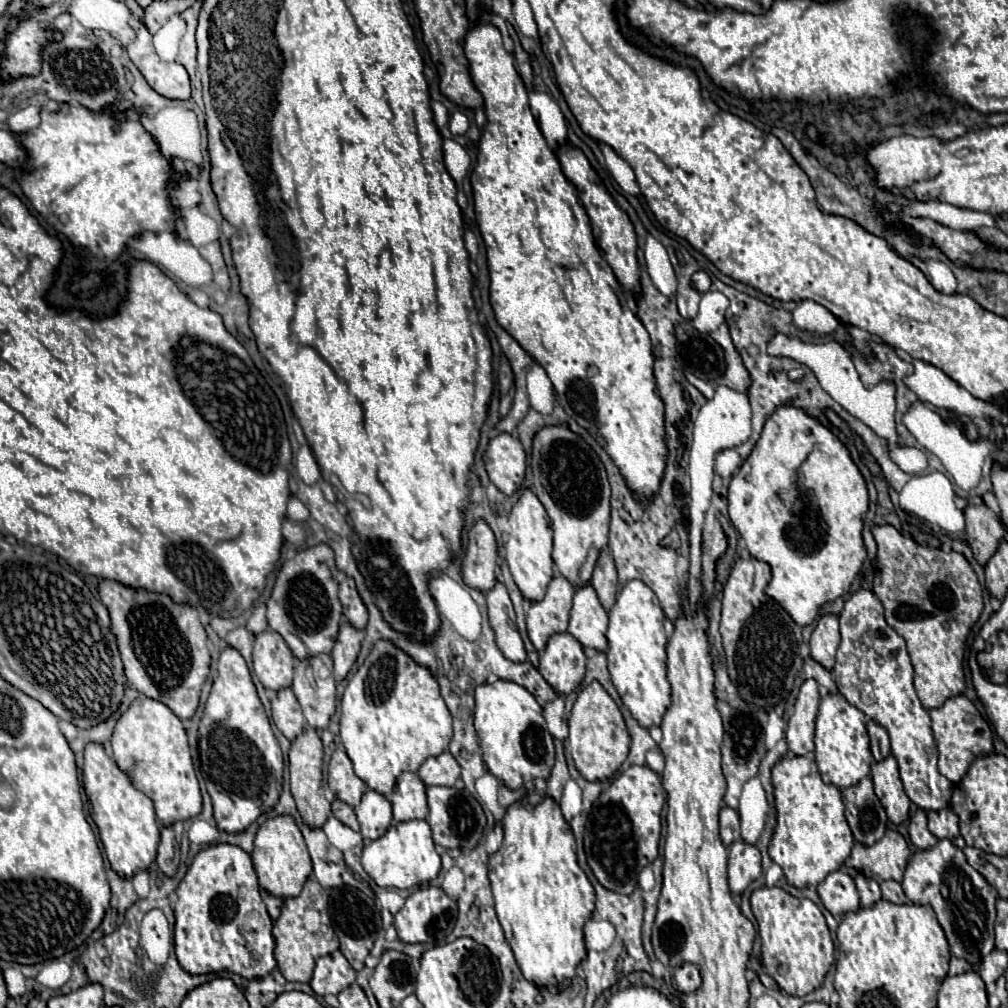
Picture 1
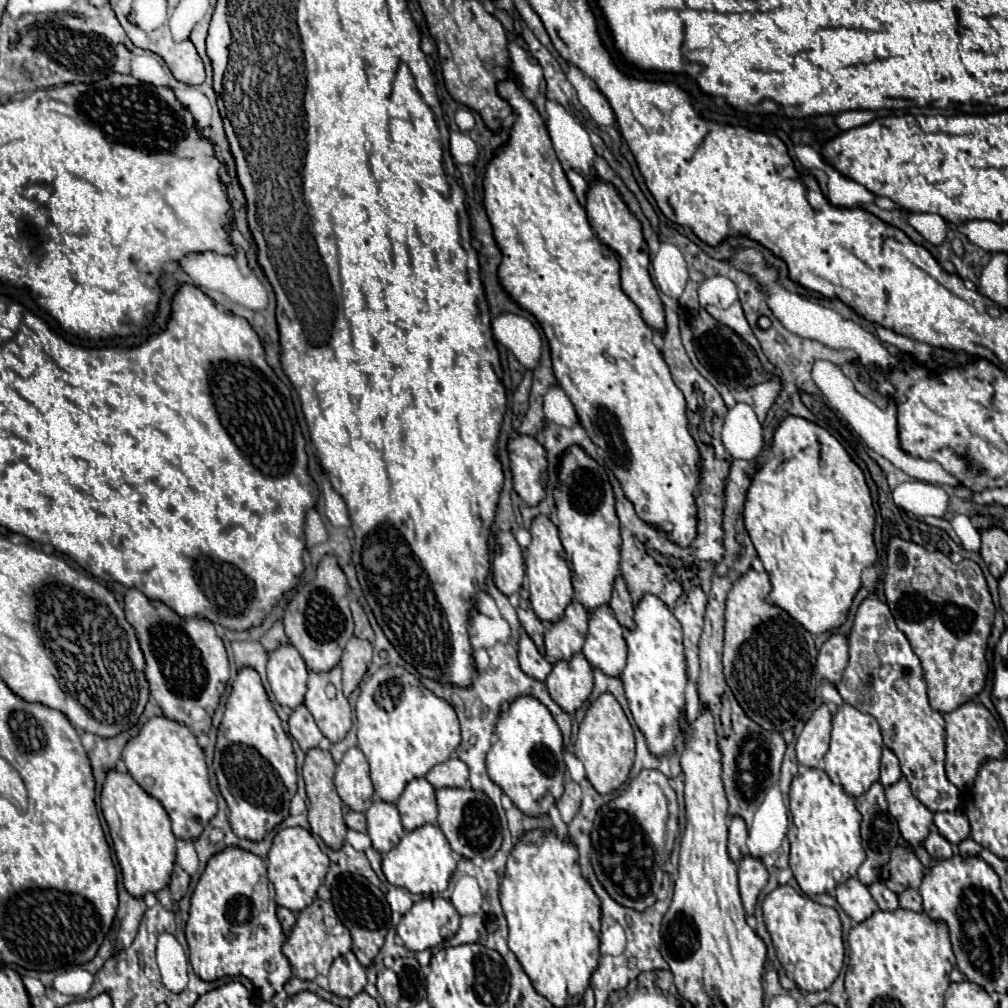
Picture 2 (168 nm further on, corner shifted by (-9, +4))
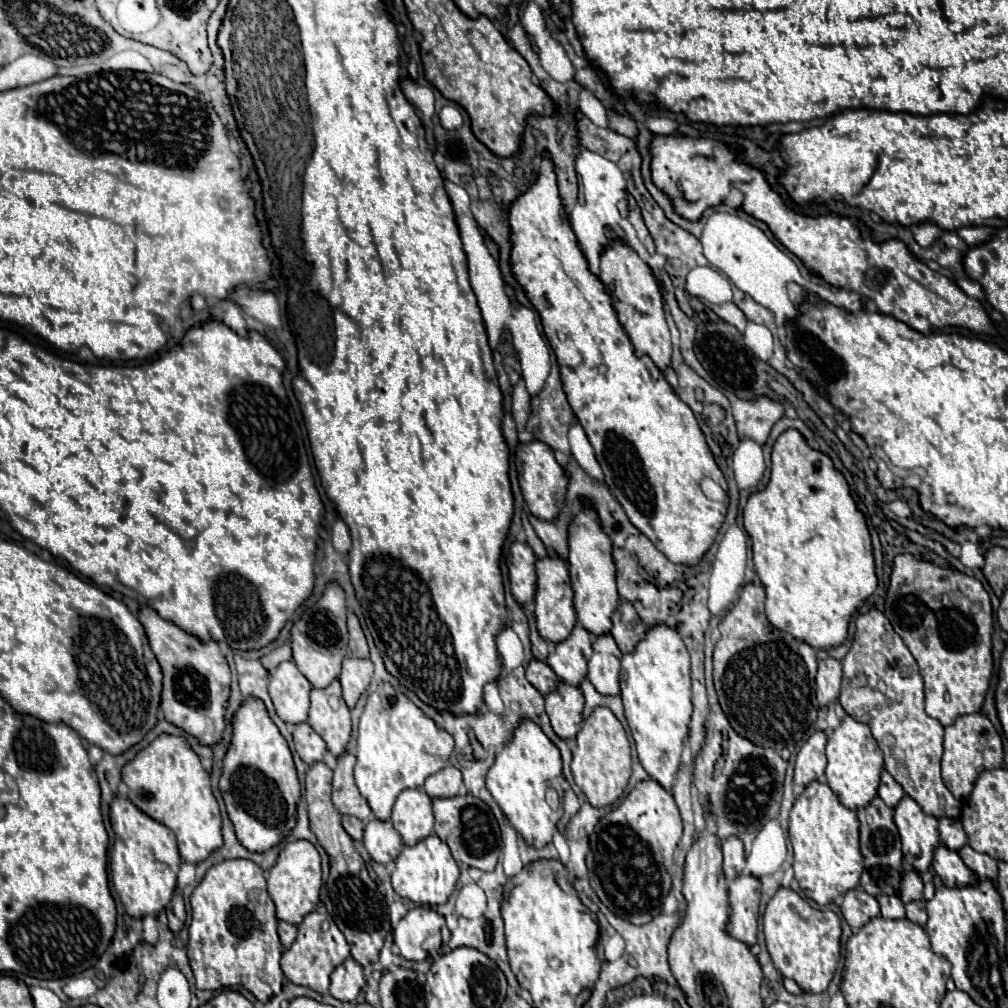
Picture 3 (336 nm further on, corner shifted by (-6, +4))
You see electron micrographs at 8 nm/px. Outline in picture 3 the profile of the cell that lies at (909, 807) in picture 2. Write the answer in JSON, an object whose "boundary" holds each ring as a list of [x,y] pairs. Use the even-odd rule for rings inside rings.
{"boundary":[[[903,796],[903,800],[893,808],[893,820],[899,828],[903,858],[917,870],[923,872],[929,868],[933,850],[939,846],[937,834],[937,818],[927,816],[911,796]]]}

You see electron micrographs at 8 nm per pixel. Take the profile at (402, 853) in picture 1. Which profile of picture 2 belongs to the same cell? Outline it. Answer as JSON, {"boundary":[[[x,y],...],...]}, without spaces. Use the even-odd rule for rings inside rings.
{"boundary":[[[426,824],[422,828],[406,832],[400,844],[392,848],[388,854],[384,854],[382,870],[390,884],[406,888],[412,894],[422,894],[422,896],[442,894],[448,888],[448,882],[456,870],[456,854],[452,852],[442,830],[434,824]]]}

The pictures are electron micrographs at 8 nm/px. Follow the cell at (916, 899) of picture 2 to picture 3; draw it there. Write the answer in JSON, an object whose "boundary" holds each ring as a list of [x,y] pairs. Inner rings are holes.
{"boundary":[[[911,902],[911,904],[905,904],[905,912],[907,912],[907,918],[911,922],[917,922],[917,924],[925,924],[927,922],[927,912],[925,912],[925,904],[923,902]]]}

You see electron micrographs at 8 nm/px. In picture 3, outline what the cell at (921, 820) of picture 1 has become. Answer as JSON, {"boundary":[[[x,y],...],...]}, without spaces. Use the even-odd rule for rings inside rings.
{"boundary":[[[939,844],[933,852],[933,868],[947,886],[965,886],[975,882],[975,874],[963,864],[955,850]]]}

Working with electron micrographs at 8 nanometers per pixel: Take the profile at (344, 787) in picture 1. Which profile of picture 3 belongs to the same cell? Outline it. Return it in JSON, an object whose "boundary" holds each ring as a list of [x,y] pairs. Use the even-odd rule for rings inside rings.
{"boundary":[[[343,754],[337,760],[337,768],[333,774],[333,804],[341,814],[357,816],[359,820],[371,818],[371,808],[367,800],[361,796],[359,788],[353,780],[353,768],[355,768],[355,754]]]}

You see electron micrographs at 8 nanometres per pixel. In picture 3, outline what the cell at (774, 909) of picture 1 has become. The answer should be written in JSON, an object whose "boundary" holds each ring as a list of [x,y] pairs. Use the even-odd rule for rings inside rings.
{"boundary":[[[779,888],[763,914],[767,950],[775,968],[799,984],[803,992],[825,992],[833,980],[841,952],[841,924],[835,912],[813,908],[791,888]]]}

